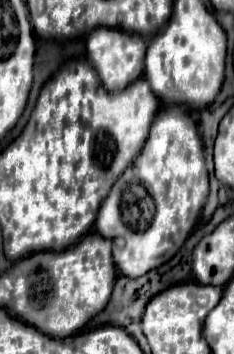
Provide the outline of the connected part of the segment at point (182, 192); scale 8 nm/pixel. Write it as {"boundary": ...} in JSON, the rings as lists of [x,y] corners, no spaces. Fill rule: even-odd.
{"boundary":[[[162,106],[150,126],[150,134],[130,168],[116,180],[110,194],[102,202],[96,218],[96,232],[108,240],[114,240],[112,254],[120,274],[128,278],[144,276],[148,270],[158,268],[178,252],[208,196],[208,170],[204,162],[202,138],[190,114],[182,106]],[[128,184],[144,184],[150,196],[154,196],[154,220],[146,232],[130,230],[120,216],[122,190]]]}

